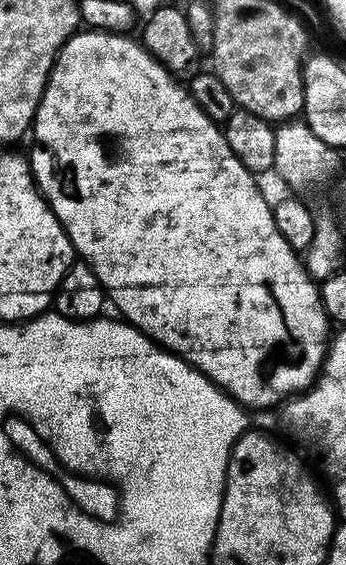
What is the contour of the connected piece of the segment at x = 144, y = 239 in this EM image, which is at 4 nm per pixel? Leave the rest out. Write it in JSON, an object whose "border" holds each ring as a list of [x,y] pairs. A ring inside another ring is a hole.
{"border":[[[88,28],[84,31],[76,31],[66,43],[63,44],[63,50],[60,51],[55,59],[55,66],[51,69],[51,75],[47,79],[47,85],[43,89],[43,96],[39,98],[39,108],[35,110],[35,119],[33,122],[33,134],[35,133],[35,146],[29,152],[29,164],[31,167],[31,176],[34,177],[36,186],[43,198],[47,200],[48,205],[55,212],[55,217],[63,224],[63,229],[69,235],[69,239],[75,245],[75,252],[86,264],[90,265],[91,270],[97,275],[97,279],[102,283],[103,288],[109,298],[110,304],[116,305],[120,309],[122,320],[128,325],[134,325],[140,329],[146,337],[150,337],[156,345],[162,345],[169,353],[174,353],[176,357],[180,357],[183,361],[187,361],[198,373],[203,373],[215,384],[218,389],[223,390],[231,396],[232,399],[239,402],[244,409],[254,411],[254,409],[267,409],[270,405],[278,406],[280,403],[288,400],[296,393],[302,393],[303,390],[311,388],[315,384],[315,378],[319,376],[319,370],[323,367],[323,360],[327,357],[327,346],[329,341],[329,332],[327,333],[327,323],[329,324],[329,316],[326,310],[320,304],[320,286],[317,284],[314,277],[307,272],[307,266],[301,260],[300,254],[292,249],[291,244],[280,235],[275,226],[275,220],[271,214],[271,201],[268,198],[263,198],[263,193],[259,190],[256,174],[250,173],[235,158],[226,144],[210,145],[207,142],[207,137],[203,132],[207,129],[207,121],[199,114],[200,106],[192,98],[192,94],[186,88],[183,89],[178,85],[176,78],[171,70],[162,65],[160,61],[156,61],[138,40],[133,39],[134,36],[124,35],[122,33],[102,32],[94,28]]]}

